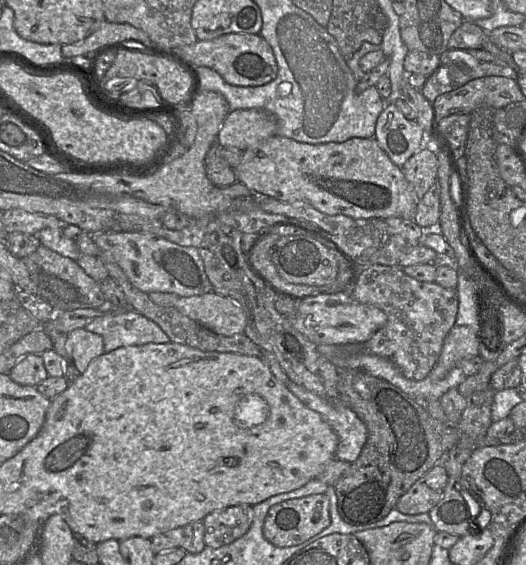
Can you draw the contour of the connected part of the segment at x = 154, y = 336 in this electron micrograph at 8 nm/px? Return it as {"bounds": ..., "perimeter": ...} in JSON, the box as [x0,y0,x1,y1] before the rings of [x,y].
{"bounds":[84,309,170,353],"perimeter":[[[133,309],[124,313],[104,313],[84,329],[102,336],[105,353],[124,346],[170,342],[168,335],[155,322]]]}

